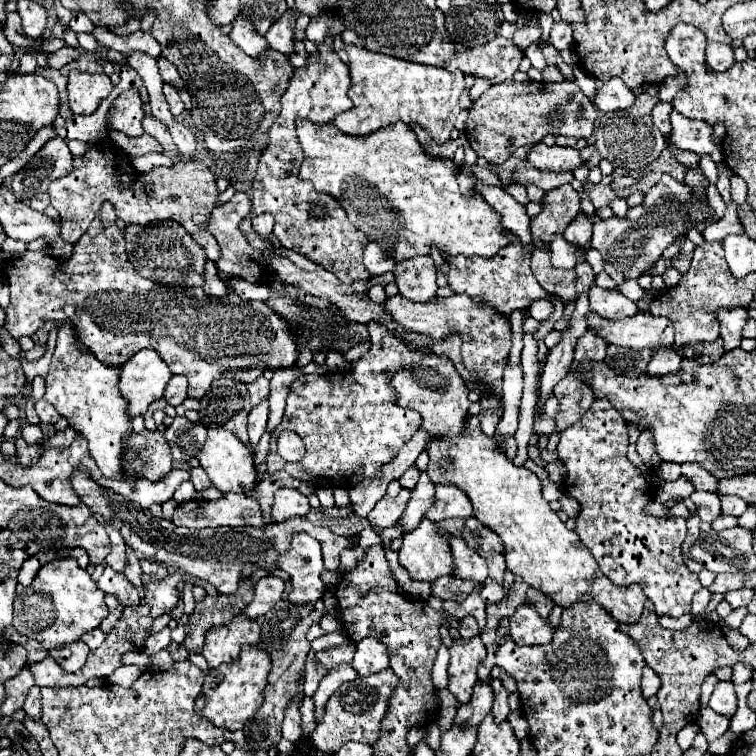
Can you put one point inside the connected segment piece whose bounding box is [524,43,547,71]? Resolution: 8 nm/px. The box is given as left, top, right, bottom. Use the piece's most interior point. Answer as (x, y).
(533, 52)

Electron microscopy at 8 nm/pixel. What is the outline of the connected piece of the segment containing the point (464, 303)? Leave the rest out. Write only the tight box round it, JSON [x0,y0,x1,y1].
[385,295,511,395]

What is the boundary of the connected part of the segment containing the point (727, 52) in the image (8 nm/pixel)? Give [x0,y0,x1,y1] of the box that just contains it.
[707,43,735,69]

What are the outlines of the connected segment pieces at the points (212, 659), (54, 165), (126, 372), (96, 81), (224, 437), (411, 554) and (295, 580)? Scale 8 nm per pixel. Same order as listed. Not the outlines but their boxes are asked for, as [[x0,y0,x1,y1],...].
[[201,615,261,669],[11,137,73,201],[119,349,171,417],[67,71,113,115],[199,427,257,493],[399,519,453,583],[275,533,325,605]]

